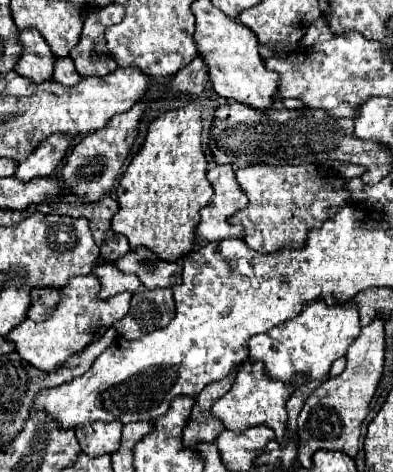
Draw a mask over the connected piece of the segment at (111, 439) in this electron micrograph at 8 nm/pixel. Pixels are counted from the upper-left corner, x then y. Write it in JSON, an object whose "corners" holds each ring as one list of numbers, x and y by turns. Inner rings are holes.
{"corners":[[88,422,76,428,76,438,88,456,102,456,118,450,120,432,122,422]]}

